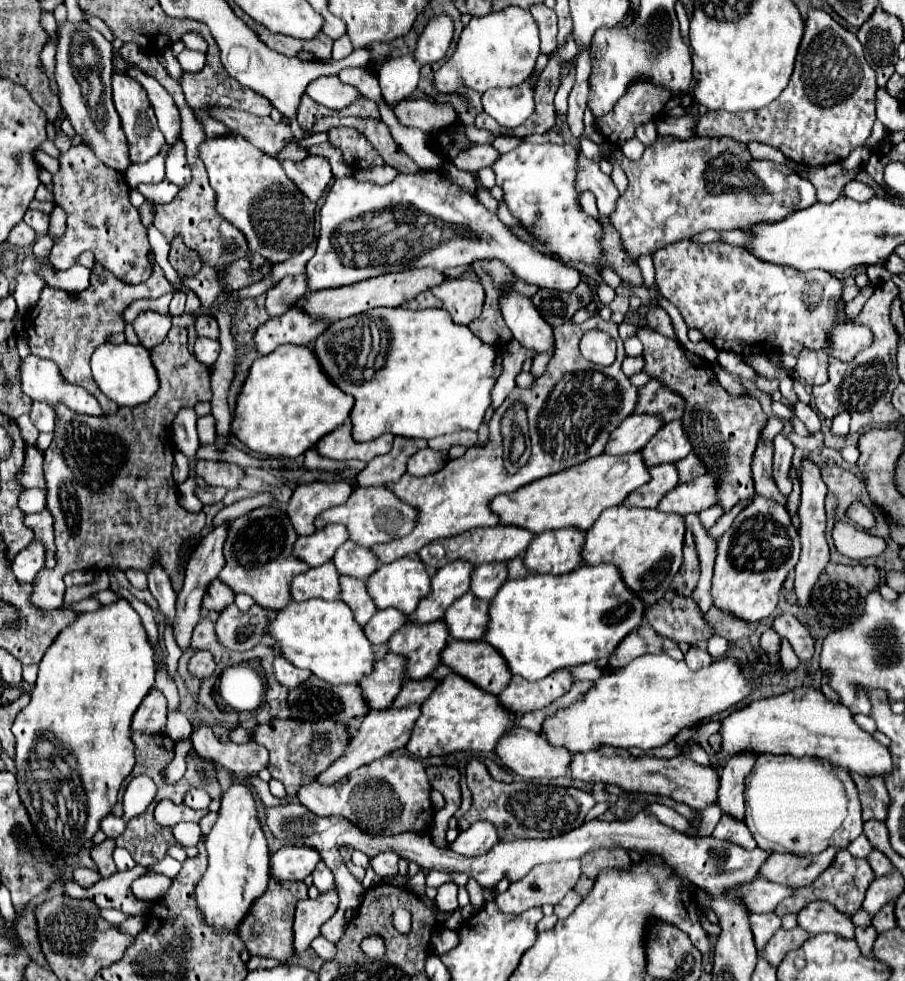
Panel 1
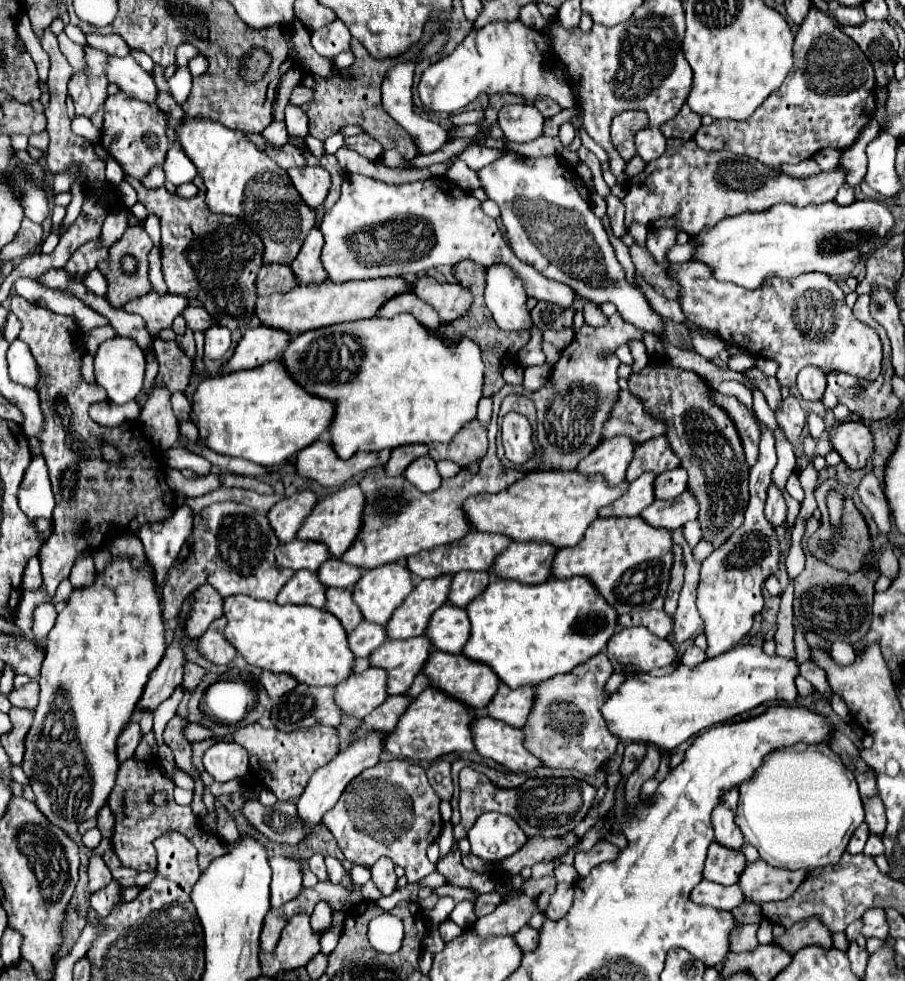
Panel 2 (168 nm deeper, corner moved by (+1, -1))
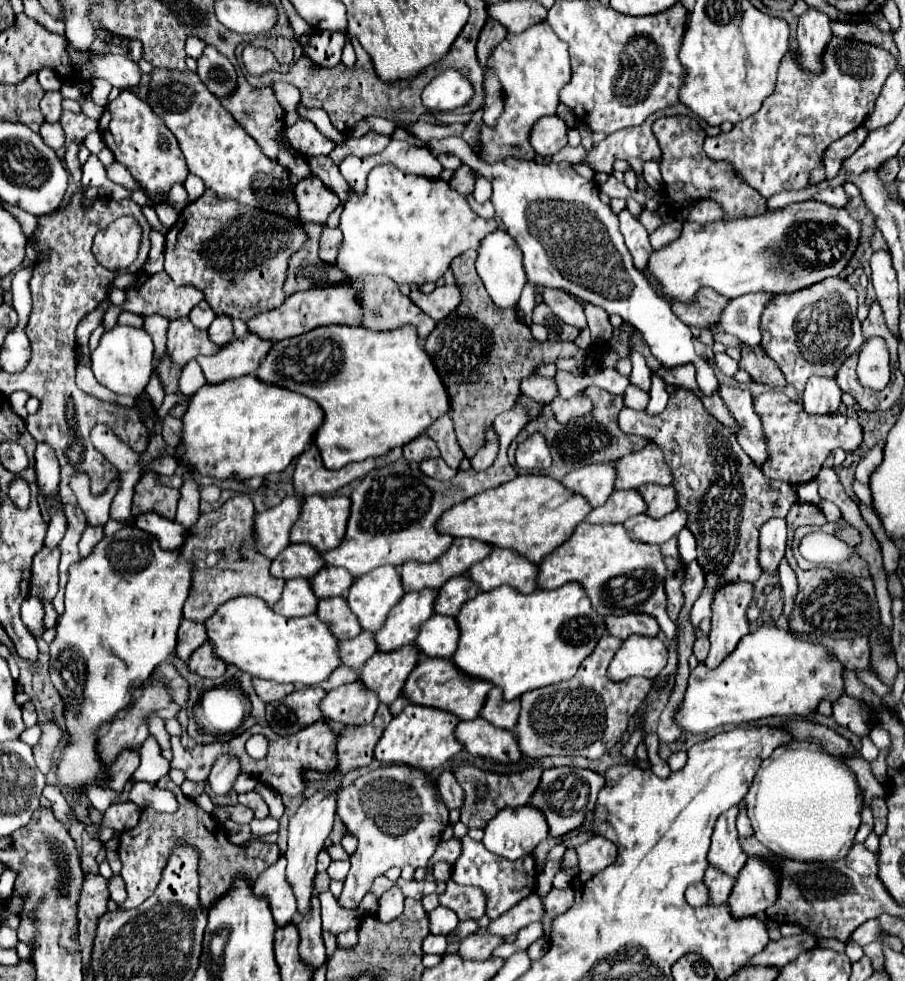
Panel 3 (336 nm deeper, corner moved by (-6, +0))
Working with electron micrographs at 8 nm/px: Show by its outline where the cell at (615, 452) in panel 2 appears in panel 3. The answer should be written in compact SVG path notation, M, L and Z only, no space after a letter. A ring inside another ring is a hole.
M613 462L609 464L589 464L579 470L569 472L561 484L587 500L591 508L605 504L607 496L613 492Z

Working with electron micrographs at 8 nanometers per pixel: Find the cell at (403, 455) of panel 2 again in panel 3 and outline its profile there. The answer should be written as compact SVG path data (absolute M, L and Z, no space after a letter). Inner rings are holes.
M423 434L423 436L417 436L415 440L411 440L409 444L403 446L403 456L409 462L423 462L427 458L437 458L439 456L439 448L429 436Z

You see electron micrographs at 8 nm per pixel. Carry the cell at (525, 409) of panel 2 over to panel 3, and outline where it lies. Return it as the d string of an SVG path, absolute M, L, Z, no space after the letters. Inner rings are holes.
M589 386L585 390L585 396L591 398L593 402L593 410L585 416L581 416L579 420L575 422L569 422L569 424L559 424L551 406L543 406L541 414L531 420L523 432L521 432L521 440L527 438L529 434L543 434L549 448L551 448L551 456L553 456L553 466L549 468L549 472L545 472L547 476L555 478L555 480L561 480L567 472L571 470L577 470L585 464L595 464L595 462L613 462L613 460L619 460L621 456L627 456L627 454L633 454L633 452L639 452L647 440L641 438L641 436L635 436L635 434L625 434L621 432L621 428L617 426L617 416L623 408L623 396L613 396L609 394L607 390L601 390L597 386Z

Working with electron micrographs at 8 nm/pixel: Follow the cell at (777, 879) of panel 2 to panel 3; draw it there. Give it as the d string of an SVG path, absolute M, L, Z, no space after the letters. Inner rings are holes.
M749 858L727 900L731 916L737 920L755 916L757 912L765 912L773 900L777 900L777 876L773 876L773 866L767 860Z

